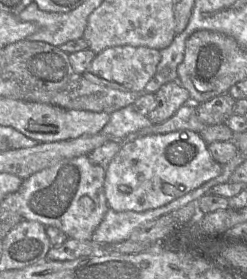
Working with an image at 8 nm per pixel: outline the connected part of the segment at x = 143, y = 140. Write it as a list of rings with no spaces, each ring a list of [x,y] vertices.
[[[182,130],[122,141],[118,153],[105,167],[104,192],[108,207],[116,212],[143,212],[197,189],[216,178],[222,166],[216,162],[199,133]]]

